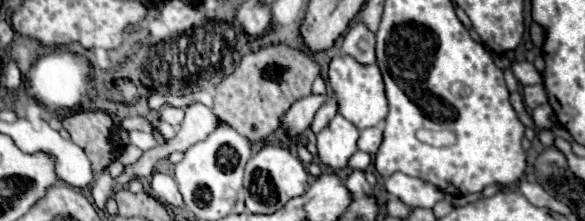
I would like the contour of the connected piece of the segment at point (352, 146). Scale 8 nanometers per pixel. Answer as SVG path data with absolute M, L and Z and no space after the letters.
M336 114L330 124L316 136L318 160L330 168L346 168L348 160L358 150L358 128L346 120L342 114Z

